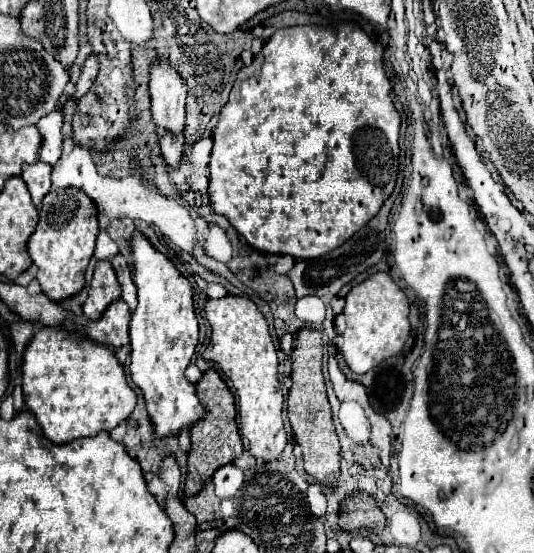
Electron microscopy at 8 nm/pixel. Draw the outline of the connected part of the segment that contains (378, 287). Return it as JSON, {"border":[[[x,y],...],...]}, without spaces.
{"border":[[[378,271],[350,289],[344,307],[346,331],[342,335],[340,351],[354,373],[370,371],[382,359],[396,355],[404,347],[410,333],[408,311],[410,311],[408,297],[386,271]]]}

